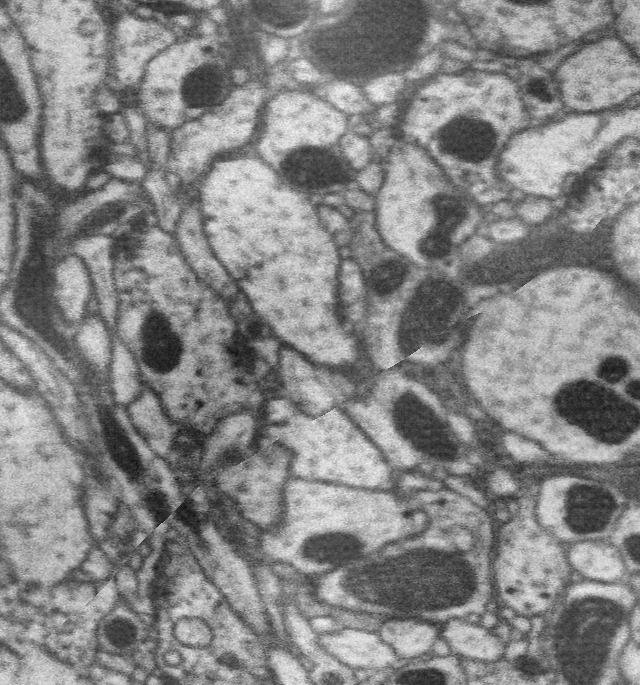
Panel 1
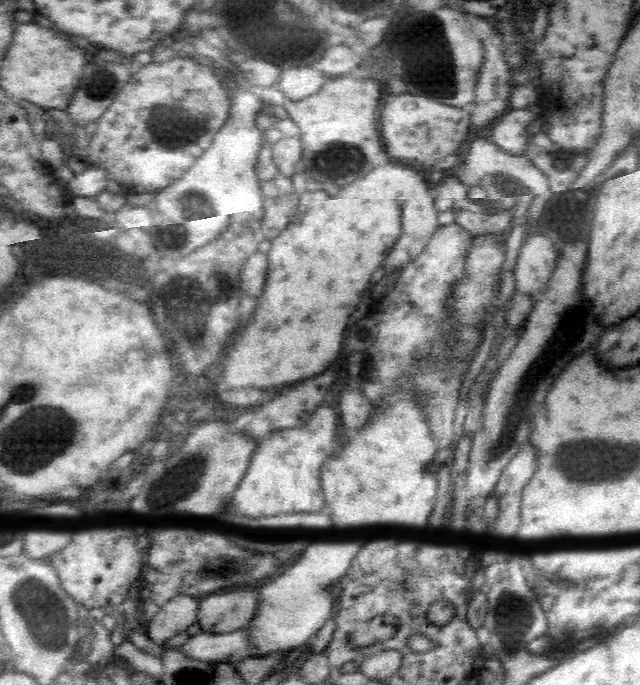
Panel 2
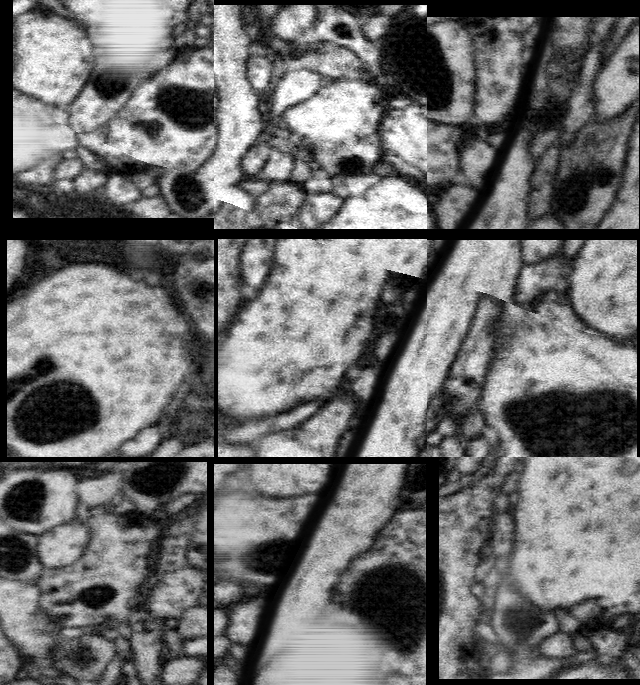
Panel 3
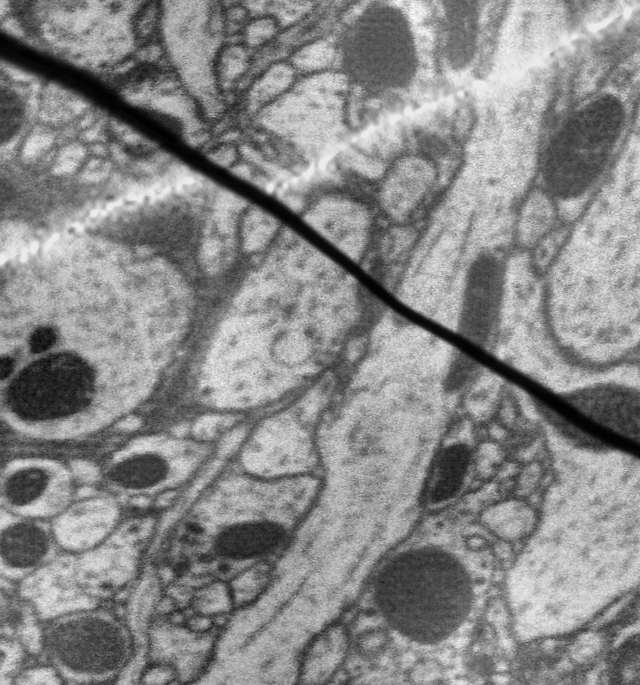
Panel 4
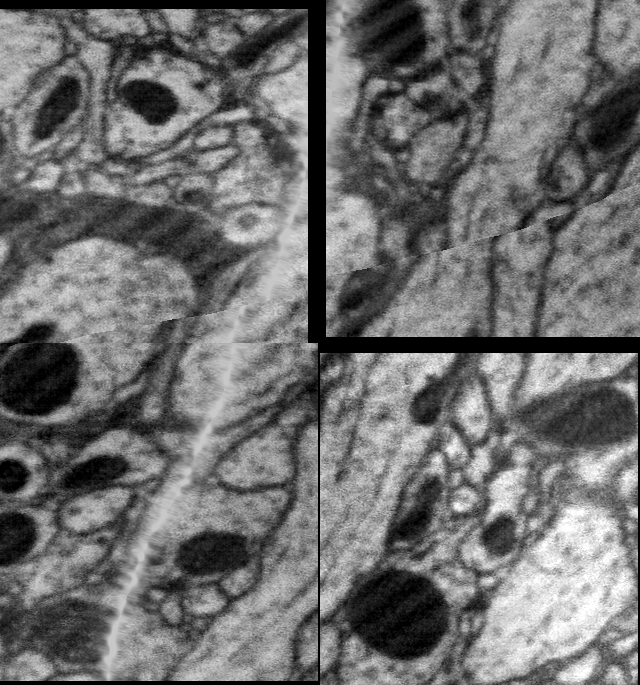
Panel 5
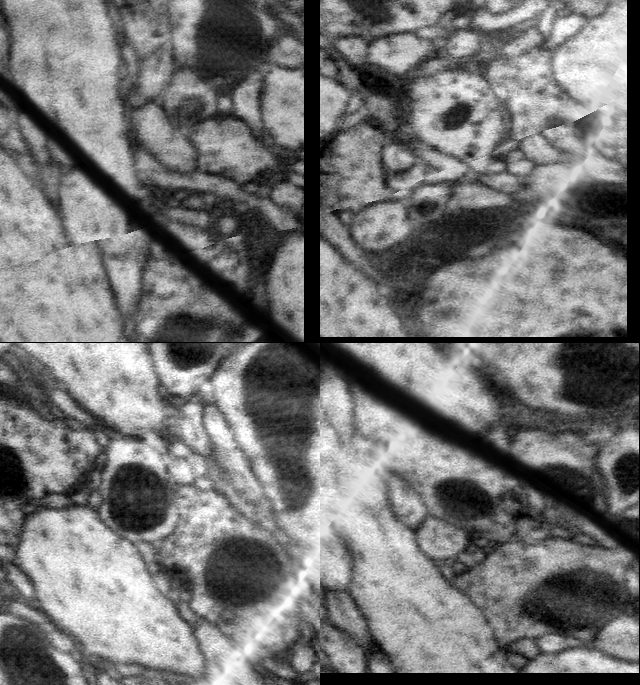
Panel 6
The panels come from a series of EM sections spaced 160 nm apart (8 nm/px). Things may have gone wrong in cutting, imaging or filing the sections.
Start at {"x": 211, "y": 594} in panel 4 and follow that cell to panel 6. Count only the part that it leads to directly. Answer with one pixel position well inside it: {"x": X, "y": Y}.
{"x": 439, "y": 539}

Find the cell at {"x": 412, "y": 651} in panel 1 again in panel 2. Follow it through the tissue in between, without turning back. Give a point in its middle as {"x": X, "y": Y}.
{"x": 231, "y": 611}

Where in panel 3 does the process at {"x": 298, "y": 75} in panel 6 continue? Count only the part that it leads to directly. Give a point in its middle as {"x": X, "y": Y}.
{"x": 340, "y": 122}

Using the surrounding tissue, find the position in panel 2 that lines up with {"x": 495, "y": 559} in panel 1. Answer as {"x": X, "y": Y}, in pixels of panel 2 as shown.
{"x": 137, "y": 544}

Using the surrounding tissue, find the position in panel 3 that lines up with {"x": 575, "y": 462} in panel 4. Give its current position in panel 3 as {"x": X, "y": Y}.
{"x": 556, "y": 459}

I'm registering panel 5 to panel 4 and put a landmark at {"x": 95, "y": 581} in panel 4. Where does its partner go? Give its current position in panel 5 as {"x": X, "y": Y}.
{"x": 86, "y": 574}

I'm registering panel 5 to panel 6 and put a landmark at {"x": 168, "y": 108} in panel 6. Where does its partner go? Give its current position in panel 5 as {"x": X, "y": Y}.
{"x": 443, "y": 85}

